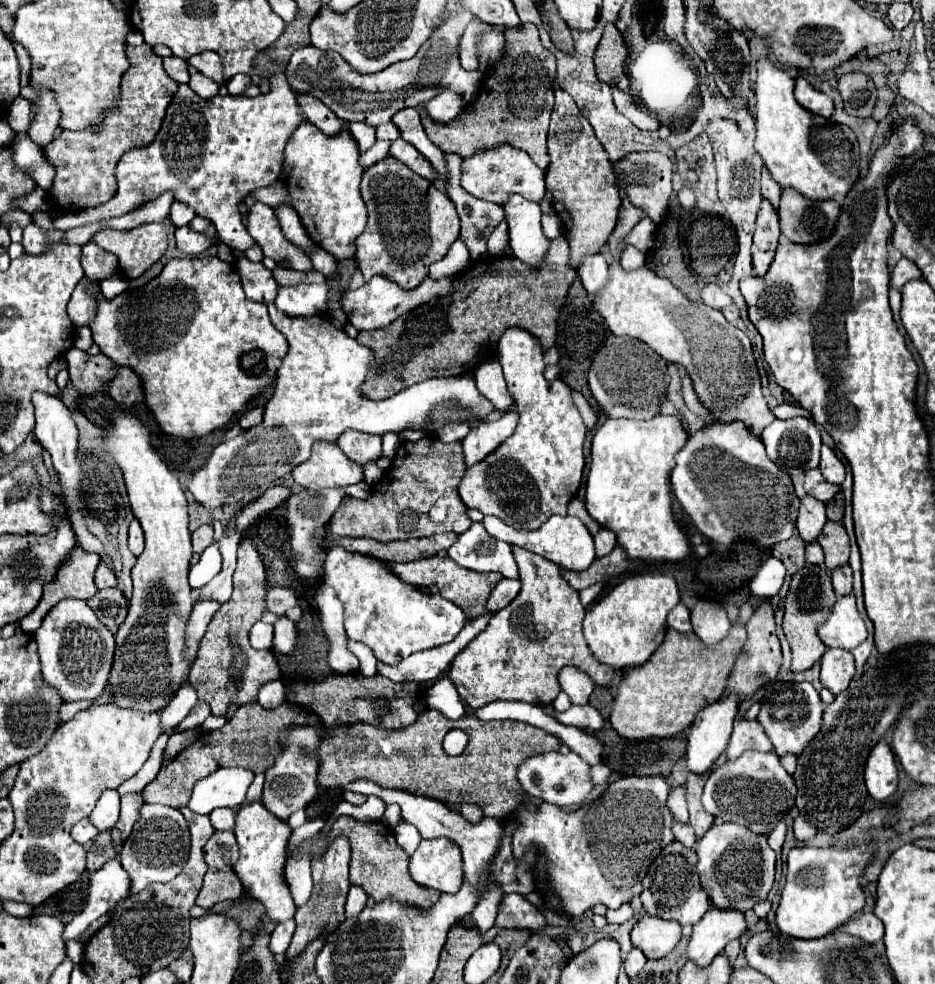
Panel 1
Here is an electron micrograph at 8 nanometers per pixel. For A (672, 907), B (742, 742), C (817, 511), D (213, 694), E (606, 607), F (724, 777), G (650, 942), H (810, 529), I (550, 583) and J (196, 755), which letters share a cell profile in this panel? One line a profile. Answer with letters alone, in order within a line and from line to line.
A
B
C H
D
E
F
G
I
J

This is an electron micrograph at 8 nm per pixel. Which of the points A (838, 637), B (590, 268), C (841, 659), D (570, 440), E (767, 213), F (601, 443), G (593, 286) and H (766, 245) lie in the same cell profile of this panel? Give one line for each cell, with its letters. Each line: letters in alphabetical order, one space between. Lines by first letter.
A
B G
C
D
E H
F

